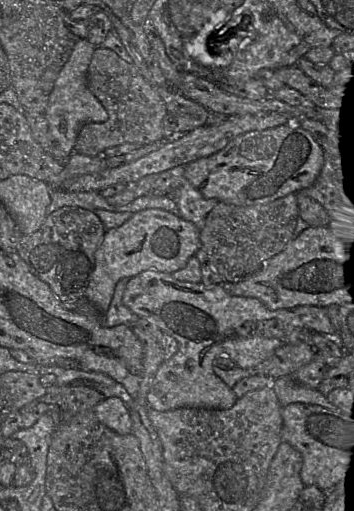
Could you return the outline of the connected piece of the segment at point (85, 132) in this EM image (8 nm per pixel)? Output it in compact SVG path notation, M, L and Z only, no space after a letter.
M96 47L88 65L87 87L105 108L108 118L104 122L84 124L77 135L74 152L94 157L103 155L103 151L107 148L123 143L145 145L163 139L161 122L167 113L165 104L158 95L156 88L139 73L132 63L122 60L108 48Z

